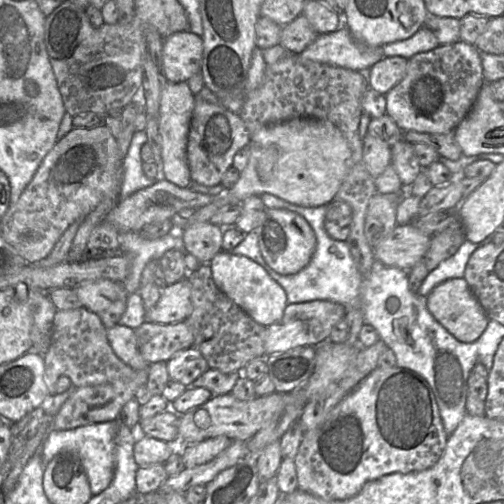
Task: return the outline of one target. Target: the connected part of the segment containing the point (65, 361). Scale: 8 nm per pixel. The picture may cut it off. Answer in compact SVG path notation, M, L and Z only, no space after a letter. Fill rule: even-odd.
M85 307L57 310L50 344L43 355L45 383L49 396L55 395L55 384L61 376L67 376L76 388L131 380L135 377L136 370L120 360L112 350L106 330L99 316Z

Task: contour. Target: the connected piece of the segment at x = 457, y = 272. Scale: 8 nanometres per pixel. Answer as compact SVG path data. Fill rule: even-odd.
M498 233L490 234L483 241L478 243L466 239L453 256L442 261L425 277L417 293L420 296L426 297L440 283L448 279L463 278L466 265L472 253L478 248L491 243L497 234Z

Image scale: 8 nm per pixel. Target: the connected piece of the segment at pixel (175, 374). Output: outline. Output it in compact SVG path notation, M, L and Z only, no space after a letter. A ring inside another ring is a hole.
M188 348L173 356L167 362L167 369L170 380L189 387L209 369L209 365L196 348Z

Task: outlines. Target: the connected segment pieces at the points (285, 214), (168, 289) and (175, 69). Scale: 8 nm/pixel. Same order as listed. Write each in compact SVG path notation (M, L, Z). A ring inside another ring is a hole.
M267 209L263 222L254 230L266 263L278 274L293 275L305 268L316 248L316 235L301 215L286 209Z
M188 275L161 289L157 304L145 311L146 320L159 324L185 321L192 313L191 284Z
M189 31L176 32L164 40L163 82L187 82L200 71L203 57L203 39Z

